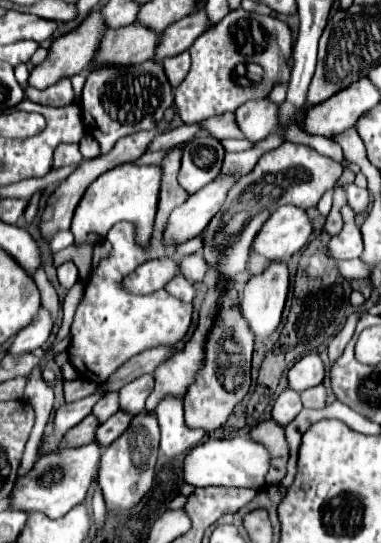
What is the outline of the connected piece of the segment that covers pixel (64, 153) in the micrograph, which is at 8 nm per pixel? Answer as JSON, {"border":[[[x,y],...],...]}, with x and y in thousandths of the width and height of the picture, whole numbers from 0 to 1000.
{"border":[[[160,265],[144,276],[144,306],[139,309],[160,309],[160,306],[186,306],[186,302],[213,302],[218,287],[207,280],[202,265]]]}

